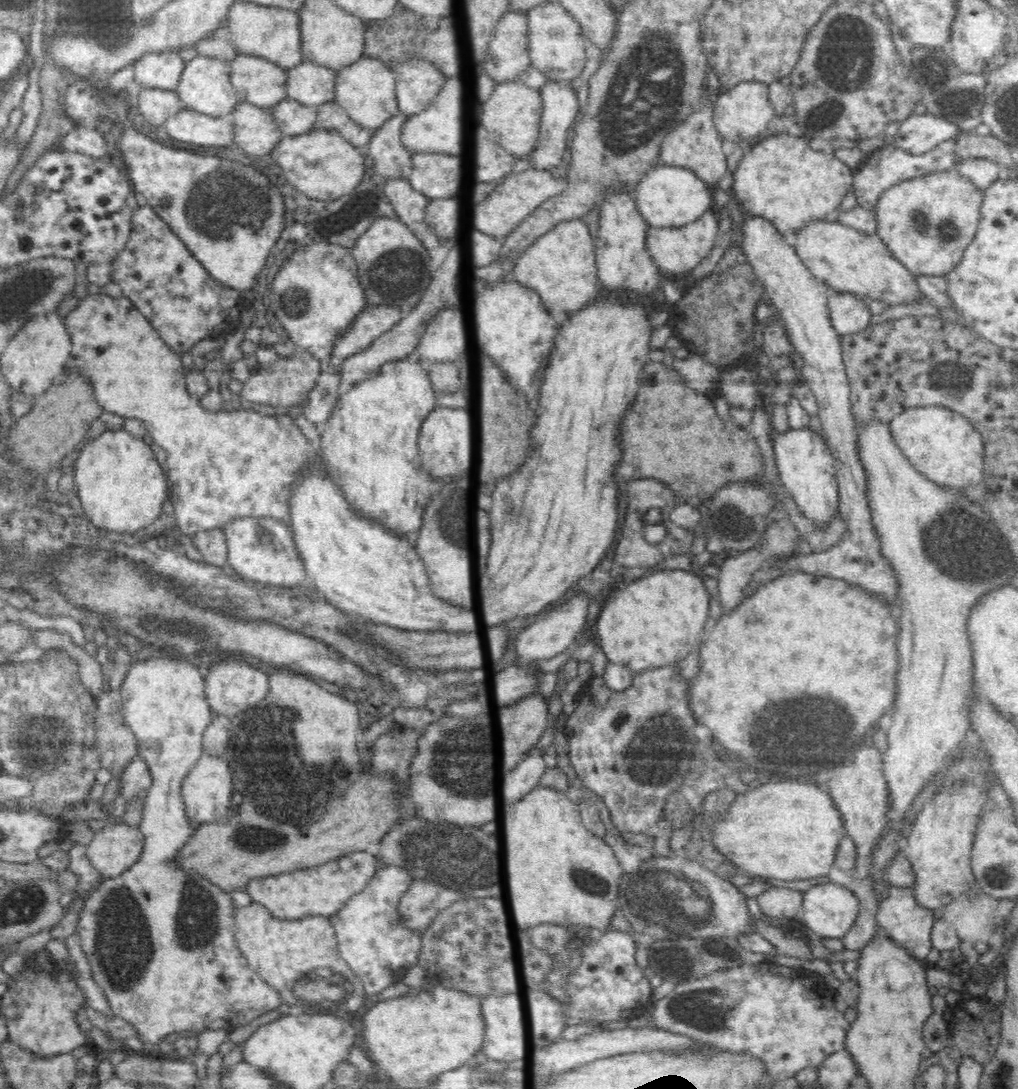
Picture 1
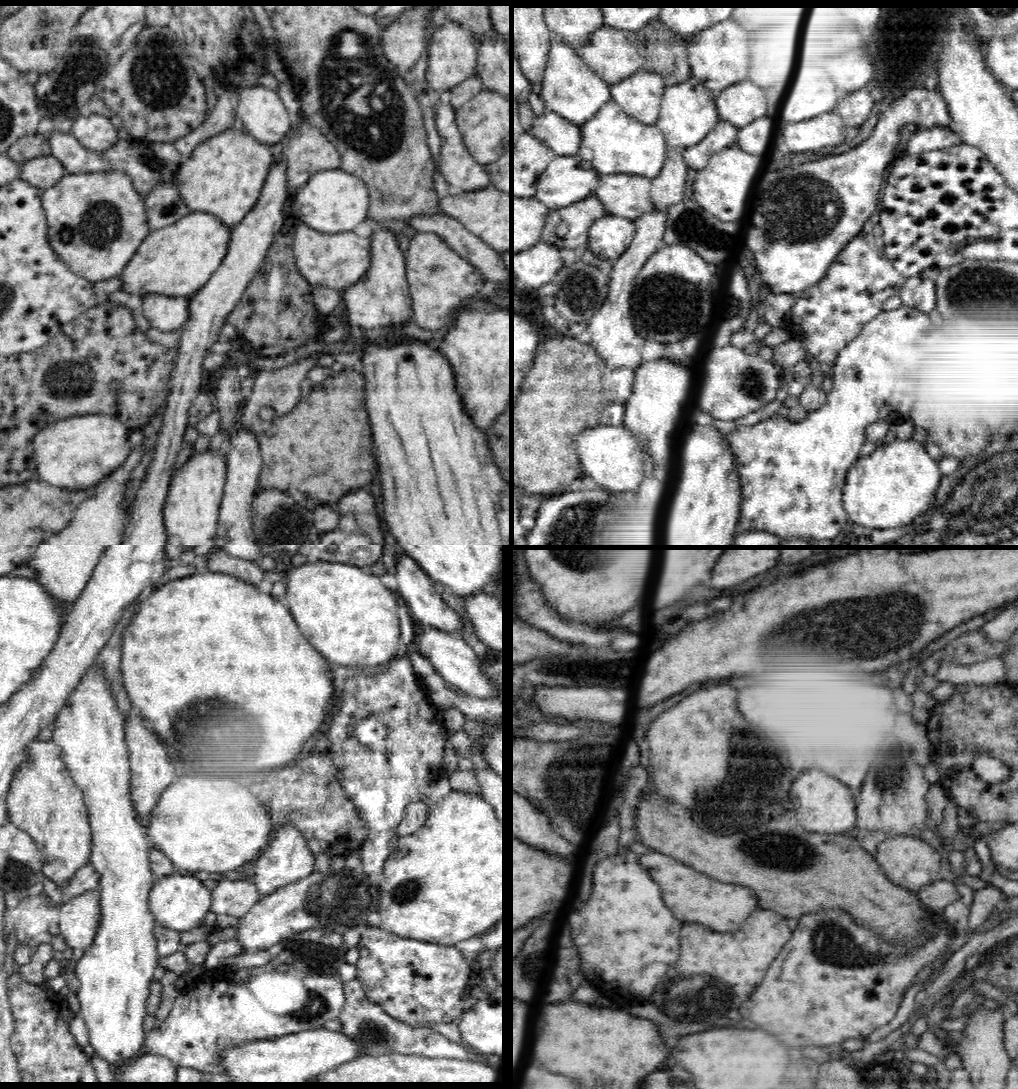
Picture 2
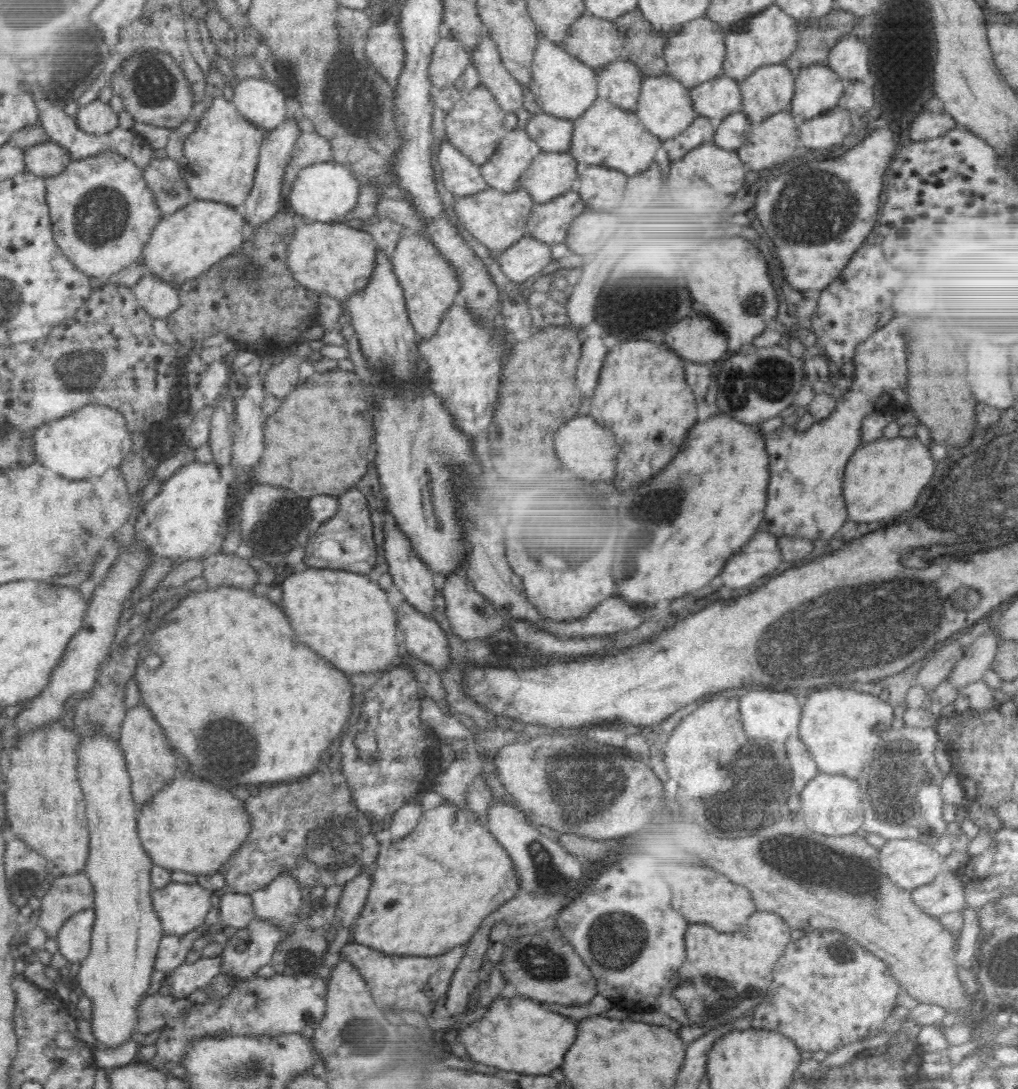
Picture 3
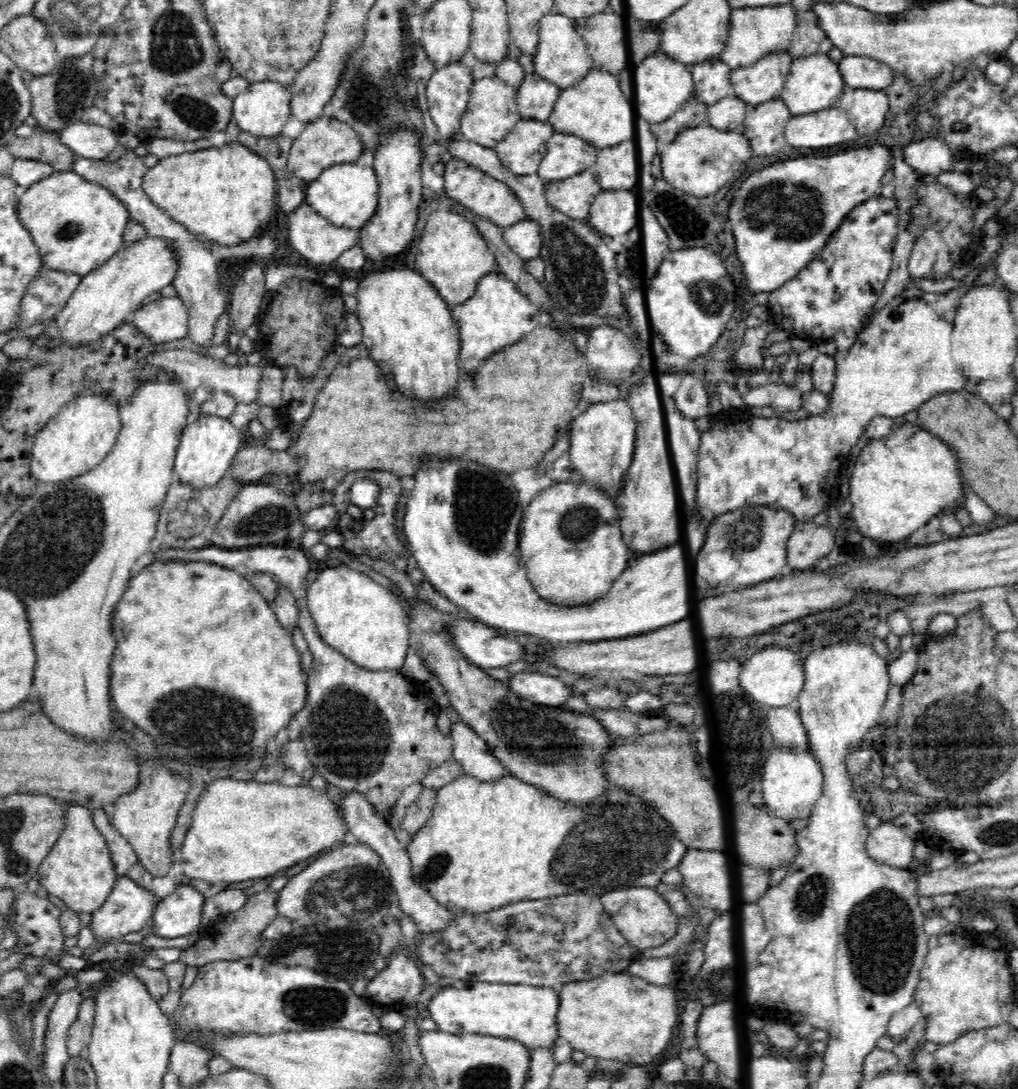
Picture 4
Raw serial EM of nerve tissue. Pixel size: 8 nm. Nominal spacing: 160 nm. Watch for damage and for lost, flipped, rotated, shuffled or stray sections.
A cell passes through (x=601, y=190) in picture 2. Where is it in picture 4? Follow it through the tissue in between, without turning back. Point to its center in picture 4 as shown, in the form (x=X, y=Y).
(x=619, y=167)

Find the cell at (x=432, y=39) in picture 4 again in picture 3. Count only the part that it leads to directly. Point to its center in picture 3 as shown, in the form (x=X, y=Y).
(x=450, y=58)

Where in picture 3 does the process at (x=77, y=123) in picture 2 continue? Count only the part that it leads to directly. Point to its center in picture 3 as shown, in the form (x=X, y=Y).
(x=97, y=118)

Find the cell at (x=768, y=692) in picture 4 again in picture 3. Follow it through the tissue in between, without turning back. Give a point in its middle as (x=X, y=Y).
(x=767, y=717)

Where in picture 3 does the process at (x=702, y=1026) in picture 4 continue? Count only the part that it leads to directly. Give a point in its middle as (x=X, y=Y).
(x=748, y=1069)

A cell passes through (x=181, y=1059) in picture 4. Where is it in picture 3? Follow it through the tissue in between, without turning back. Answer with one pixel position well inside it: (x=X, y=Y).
(x=137, y=1088)

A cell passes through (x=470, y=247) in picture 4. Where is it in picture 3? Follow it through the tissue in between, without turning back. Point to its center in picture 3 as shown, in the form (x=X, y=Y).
(x=431, y=284)

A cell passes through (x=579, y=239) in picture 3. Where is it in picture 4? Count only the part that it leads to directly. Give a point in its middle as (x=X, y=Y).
(x=614, y=213)

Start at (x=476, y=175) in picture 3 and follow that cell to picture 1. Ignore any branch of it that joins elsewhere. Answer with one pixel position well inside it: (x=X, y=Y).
(x=559, y=104)

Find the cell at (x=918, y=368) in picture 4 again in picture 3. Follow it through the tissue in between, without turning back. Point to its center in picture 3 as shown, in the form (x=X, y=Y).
(x=807, y=471)

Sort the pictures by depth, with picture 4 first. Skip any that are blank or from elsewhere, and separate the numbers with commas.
4, 1, 2, 3

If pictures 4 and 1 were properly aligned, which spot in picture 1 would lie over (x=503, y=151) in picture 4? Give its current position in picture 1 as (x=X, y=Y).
(x=500, y=155)

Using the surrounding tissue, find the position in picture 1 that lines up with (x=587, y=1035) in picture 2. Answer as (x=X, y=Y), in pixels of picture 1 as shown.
(x=427, y=1033)

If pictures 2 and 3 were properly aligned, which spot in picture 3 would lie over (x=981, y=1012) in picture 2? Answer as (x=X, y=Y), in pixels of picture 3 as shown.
(x=980, y=1007)

